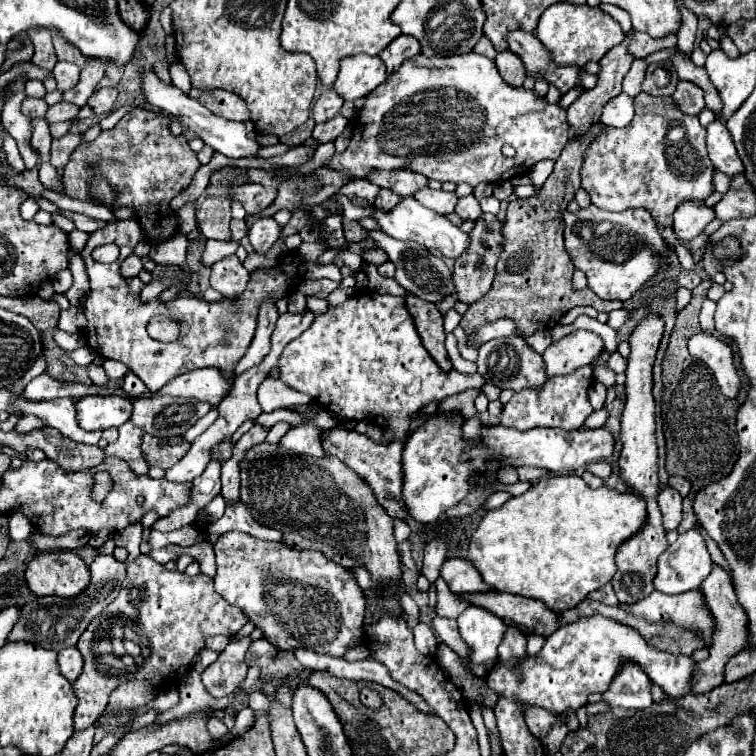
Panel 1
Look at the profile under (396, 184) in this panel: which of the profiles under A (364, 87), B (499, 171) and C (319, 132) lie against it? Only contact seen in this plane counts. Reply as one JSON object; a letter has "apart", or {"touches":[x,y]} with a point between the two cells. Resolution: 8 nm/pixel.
{"A":"apart","B":{"touches":[400,170]},"C":"apart"}

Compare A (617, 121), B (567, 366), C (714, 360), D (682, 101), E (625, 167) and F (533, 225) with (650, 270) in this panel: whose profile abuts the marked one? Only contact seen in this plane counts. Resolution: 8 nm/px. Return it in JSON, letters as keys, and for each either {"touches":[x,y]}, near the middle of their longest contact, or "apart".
{"A":"apart","B":"apart","C":"apart","D":"apart","E":{"touches":[629,208]},"F":{"touches":[564,240]}}

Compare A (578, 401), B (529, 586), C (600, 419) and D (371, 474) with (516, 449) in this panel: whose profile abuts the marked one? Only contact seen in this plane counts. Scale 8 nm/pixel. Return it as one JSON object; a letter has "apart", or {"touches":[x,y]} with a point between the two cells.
{"A":{"touches":[537,427]},"B":{"touches":[562,474]},"C":{"touches":[593,428]},"D":{"touches":[403,475]}}

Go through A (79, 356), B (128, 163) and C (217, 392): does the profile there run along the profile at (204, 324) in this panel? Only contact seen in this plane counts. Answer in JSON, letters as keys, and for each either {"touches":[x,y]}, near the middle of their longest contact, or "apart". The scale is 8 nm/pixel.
{"A":{"touches":[91,348]},"B":{"touches":[139,225]},"C":{"touches":[189,371]}}

